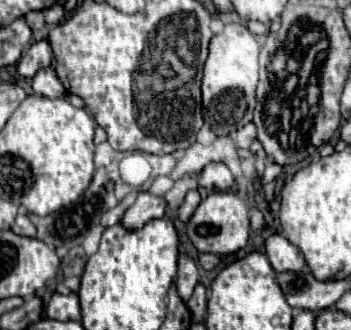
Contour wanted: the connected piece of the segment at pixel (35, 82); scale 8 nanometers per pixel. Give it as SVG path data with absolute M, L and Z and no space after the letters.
M52 67L40 69L40 73L36 73L36 77L32 79L32 89L36 95L44 95L44 97L64 97L66 95L66 89L62 87Z

